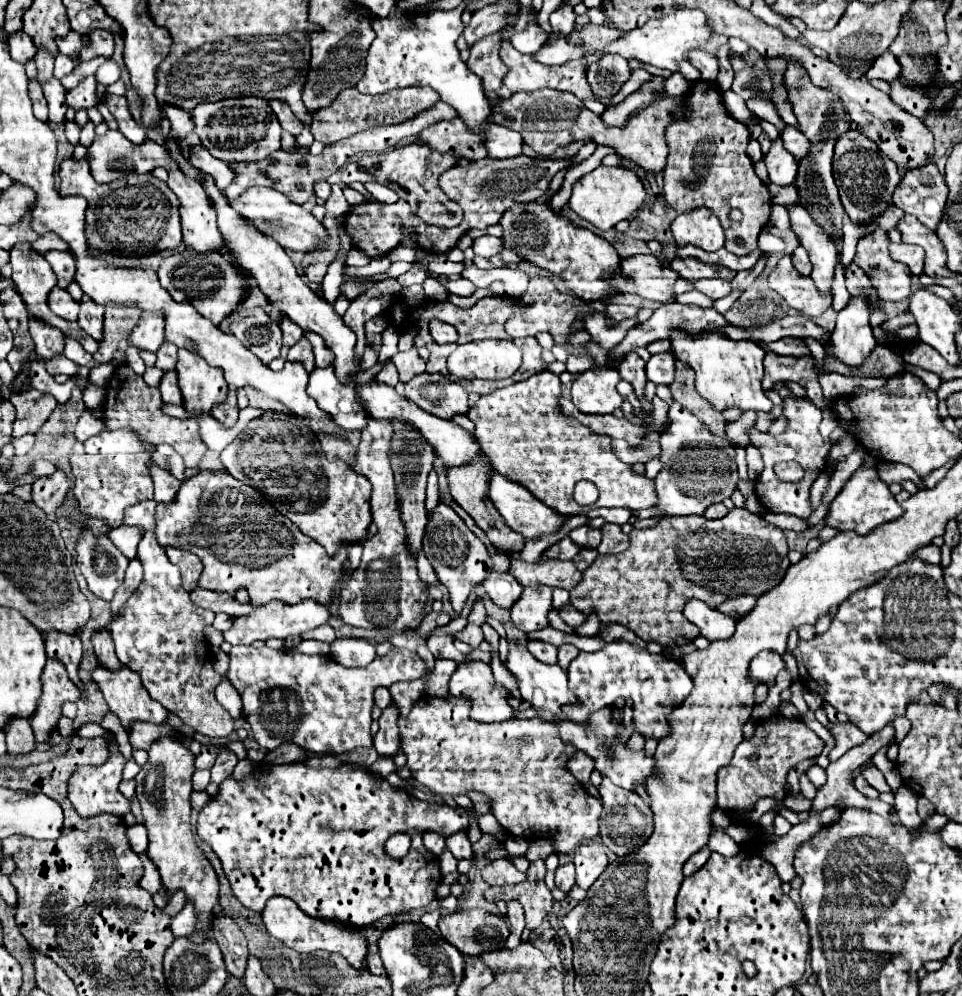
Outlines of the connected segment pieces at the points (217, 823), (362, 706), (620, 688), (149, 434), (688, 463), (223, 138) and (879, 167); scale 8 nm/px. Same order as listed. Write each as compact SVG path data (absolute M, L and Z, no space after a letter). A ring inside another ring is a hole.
M288 763L288 765L264 765L262 769L256 767L248 777L244 779L234 779L234 777L228 777L228 781L222 783L222 787L218 789L218 793L210 799L210 803L200 811L198 815L198 837L202 839L202 843L210 845L212 851L216 853L216 857L220 859L222 863L222 869L224 869L224 875L232 887L232 893L236 895L236 899L246 907L246 909L252 909L256 913L262 913L266 901L270 897L288 897L292 901L296 901L296 905L308 913L310 917L318 917L318 919L338 919L338 921L348 921L352 925L358 925L360 929L382 919L384 915L400 915L400 913L408 913L412 909L420 909L420 907L426 907L432 899L436 899L436 885L440 883L442 879L442 873L440 873L440 861L436 855L432 855L424 843L422 843L422 833L430 829L442 836L449 837L450 835L459 832L461 830L468 829L468 813L458 807L458 809L450 809L448 805L432 805L432 803L426 803L426 801L420 801L416 797L412 797L410 793L406 793L404 789L396 789L392 787L384 777L380 775L374 775L366 769L352 769L350 765L342 765L340 769L324 769L324 767L306 767L306 765L294 765L294 763ZM394 833L410 833L412 837L412 847L408 851L406 857L402 859L392 859L386 851L384 851L384 843L388 841L390 835Z
M232 647L230 669L226 679L240 693L244 703L244 717L250 723L254 739L262 749L274 751L282 743L296 743L316 755L342 755L354 747L372 747L370 711L374 707L374 689L390 687L396 681L422 679L428 673L426 663L416 651L392 647L384 657L378 657L366 667L342 667L324 655L306 655L298 649L270 649L270 647Z
M612 641L596 653L580 653L568 667L568 681L570 689L580 699L580 703L566 705L562 709L570 721L586 727L586 717L590 713L616 705L618 699L632 699L632 725L646 739L662 739L668 733L666 715L692 691L692 679L684 671L682 663L662 655L652 655L626 641Z
M122 365L116 369L110 385L106 387L106 403L102 407L104 415L106 415L106 425L110 429L120 429L120 427L126 427L130 429L132 433L136 433L142 441L146 443L152 443L152 445L160 445L160 443L168 443L174 447L176 453L182 455L184 463L188 469L196 469L204 457L204 453L208 451L208 447L204 445L204 441L200 439L200 433L198 433L198 423L196 421L190 421L190 419L176 419L176 417L168 417L160 411L160 405L162 405L161 393L158 387L149 387L144 385L144 381L134 381L135 378L140 378L132 371L132 367L128 365Z
M678 403L670 405L670 423L676 423L676 429L672 425L666 427L666 431L660 435L660 461L662 469L656 475L656 493L658 493L658 505L656 509L650 509L650 513L662 513L668 517L674 515L702 515L706 507L714 503L722 503L726 497L732 495L732 491L738 485L738 469L736 469L736 449L732 449L732 443L726 437L714 435L694 413L686 413Z
M238 97L216 103L204 103L198 105L190 113L190 117L194 121L194 131L200 137L202 147L206 147L212 157L224 163L256 163L280 149L282 127L268 101L264 99Z
M850 129L836 141L836 153L832 161L832 173L836 177L840 201L856 223L868 223L872 217L884 213L892 207L892 193L900 185L900 173L894 161L880 153L878 145L868 141L858 129Z

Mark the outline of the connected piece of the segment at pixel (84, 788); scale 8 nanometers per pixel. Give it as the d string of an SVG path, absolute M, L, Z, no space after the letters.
M110 741L110 759L100 765L100 767L80 767L68 783L68 799L72 801L74 809L80 813L80 817L90 819L96 817L100 813L110 813L116 817L124 817L130 811L130 801L118 791L118 783L122 781L122 769L126 759L122 757L122 753L118 751L116 741Z

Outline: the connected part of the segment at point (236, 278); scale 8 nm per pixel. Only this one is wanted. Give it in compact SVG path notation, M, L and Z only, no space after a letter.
M188 247L170 257L162 257L158 279L164 289L168 289L172 295L178 295L176 301L190 301L198 309L198 313L202 313L214 325L220 325L220 321L228 317L228 313L240 307L246 287L246 277L236 267L232 267L220 253L196 253Z

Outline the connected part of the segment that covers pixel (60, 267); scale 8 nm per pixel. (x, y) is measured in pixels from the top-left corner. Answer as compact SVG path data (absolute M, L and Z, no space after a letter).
M52 251L52 253L48 253L46 259L58 277L58 285L62 289L66 289L74 279L74 271L70 271L70 267L74 267L74 261L70 261L70 253L68 251Z

